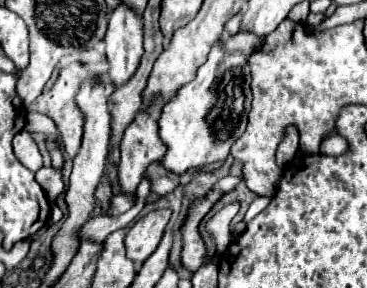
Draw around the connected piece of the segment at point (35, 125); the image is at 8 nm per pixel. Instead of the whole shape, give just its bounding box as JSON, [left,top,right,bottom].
[26,111,58,137]

